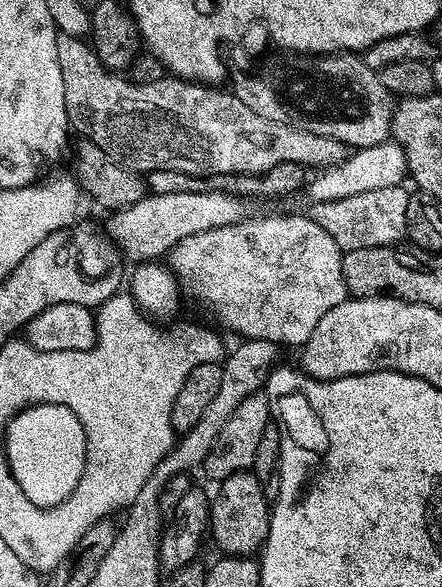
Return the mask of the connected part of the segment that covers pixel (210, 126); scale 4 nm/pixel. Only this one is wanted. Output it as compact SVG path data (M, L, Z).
M57 33L55 45L71 131L80 132L76 134L94 142L102 154L131 172L172 170L192 176L258 175L286 162L298 163L305 170L332 168L346 157L342 142L262 118L231 90L219 92L219 87L179 78L133 84L127 75L104 68L91 43Z

